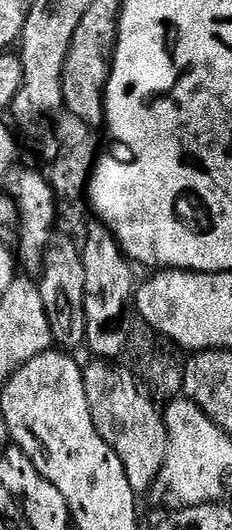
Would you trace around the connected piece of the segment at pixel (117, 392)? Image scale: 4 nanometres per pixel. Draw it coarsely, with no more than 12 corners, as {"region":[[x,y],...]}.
{"region":[[127,366],[83,368],[98,433],[126,481],[151,492],[168,452],[164,416]]}

